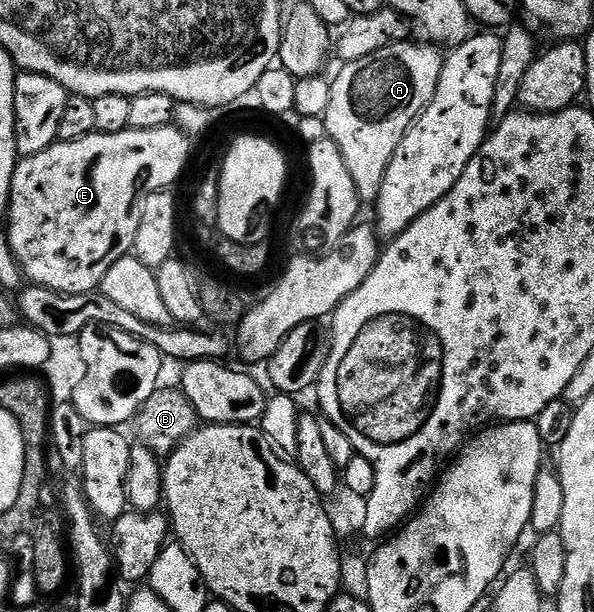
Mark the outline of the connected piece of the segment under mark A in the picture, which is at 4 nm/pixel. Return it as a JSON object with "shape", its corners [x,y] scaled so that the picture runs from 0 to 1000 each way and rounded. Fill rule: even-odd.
{"shape":[[[694,64],[662,67],[626,90],[584,101],[574,111],[579,114],[557,127],[556,175],[549,175],[544,188],[545,214],[569,247],[576,247],[582,279],[589,279],[589,292],[596,292],[608,330],[631,330],[643,292],[657,273],[657,260],[663,260],[663,247],[670,247],[670,234],[677,234],[695,198],[731,162],[747,96],[749,88],[732,74],[702,70]]]}

